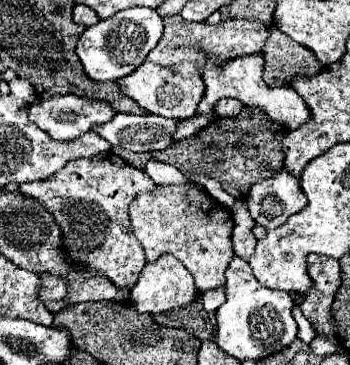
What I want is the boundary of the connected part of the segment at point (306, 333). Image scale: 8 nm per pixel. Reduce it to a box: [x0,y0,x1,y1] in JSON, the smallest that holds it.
[292,304,316,344]

